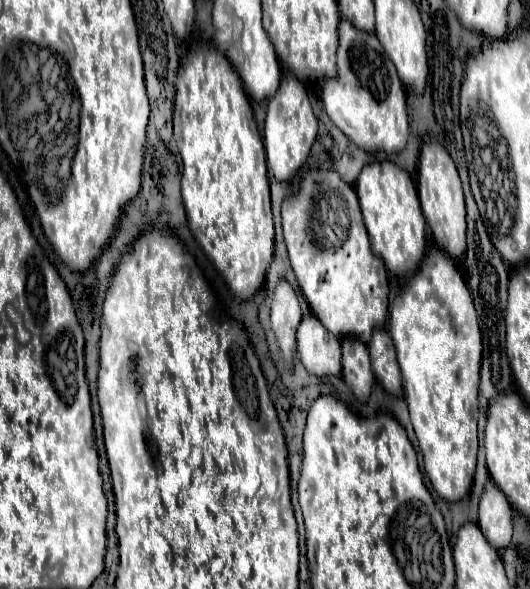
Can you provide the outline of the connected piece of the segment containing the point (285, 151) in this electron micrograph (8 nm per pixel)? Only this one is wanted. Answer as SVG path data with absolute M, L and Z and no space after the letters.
M284 70L280 88L268 104L268 116L266 116L266 128L264 128L266 160L268 160L270 172L274 174L276 180L286 182L300 170L300 166L306 162L306 158L310 154L316 134L318 134L318 122L312 112L306 88L302 86L302 82L298 78L292 78L292 74L288 74Z

